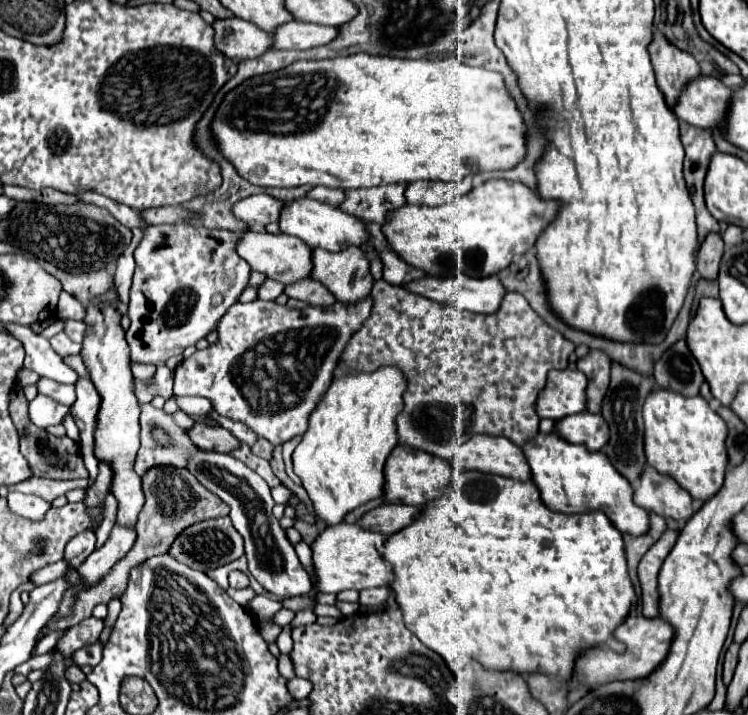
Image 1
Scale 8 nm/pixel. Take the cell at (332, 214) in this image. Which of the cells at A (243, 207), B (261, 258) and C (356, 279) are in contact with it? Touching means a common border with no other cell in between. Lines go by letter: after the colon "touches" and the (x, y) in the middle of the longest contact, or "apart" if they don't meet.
A: touches (280, 212)
B: touches (299, 238)
C: touches (338, 250)

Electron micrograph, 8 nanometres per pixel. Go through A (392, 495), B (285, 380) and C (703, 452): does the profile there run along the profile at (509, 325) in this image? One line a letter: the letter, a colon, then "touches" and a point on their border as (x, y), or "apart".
A: touches (420, 449)
B: touches (355, 333)
C: apart

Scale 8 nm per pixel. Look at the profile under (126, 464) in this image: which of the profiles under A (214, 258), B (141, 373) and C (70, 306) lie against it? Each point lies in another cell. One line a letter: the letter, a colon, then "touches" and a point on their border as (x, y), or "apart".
A: touches (128, 347)
B: touches (131, 371)
C: touches (84, 314)

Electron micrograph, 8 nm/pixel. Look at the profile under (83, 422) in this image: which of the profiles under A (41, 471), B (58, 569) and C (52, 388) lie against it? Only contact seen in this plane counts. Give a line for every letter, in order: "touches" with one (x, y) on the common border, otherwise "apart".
A: touches (84, 465)
B: apart
C: touches (75, 395)

